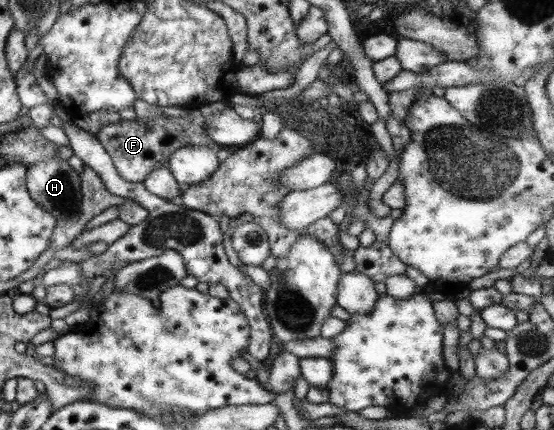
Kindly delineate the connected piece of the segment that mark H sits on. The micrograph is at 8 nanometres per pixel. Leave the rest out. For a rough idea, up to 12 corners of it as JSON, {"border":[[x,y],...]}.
{"border":[[65,160],[26,167],[29,197],[55,219],[76,216],[78,176]]}

